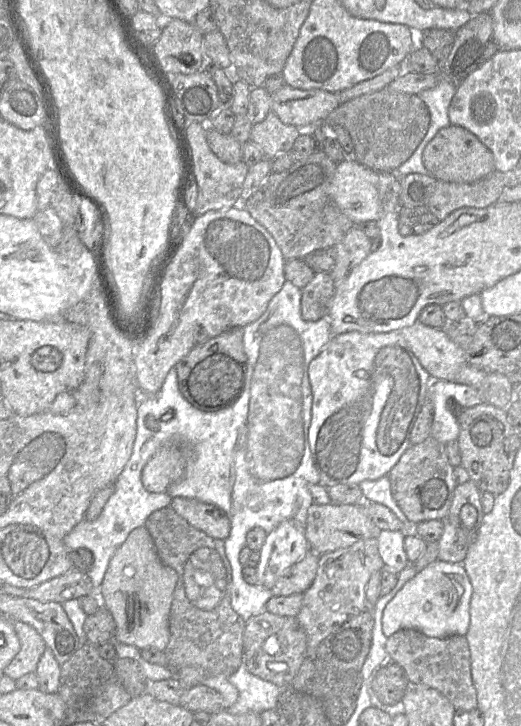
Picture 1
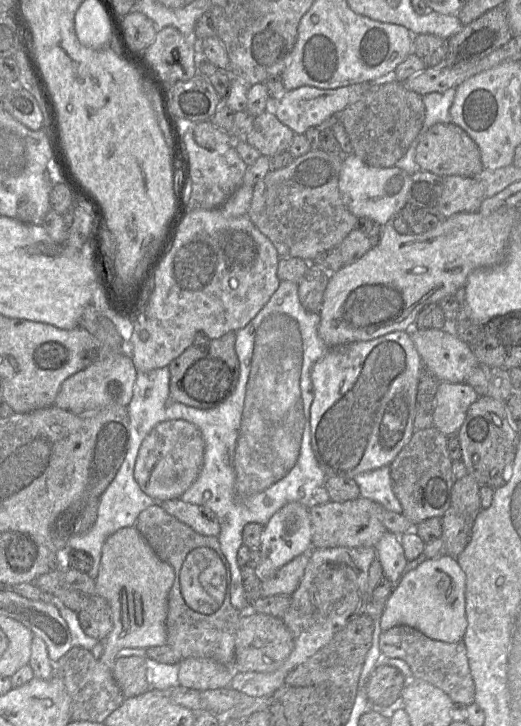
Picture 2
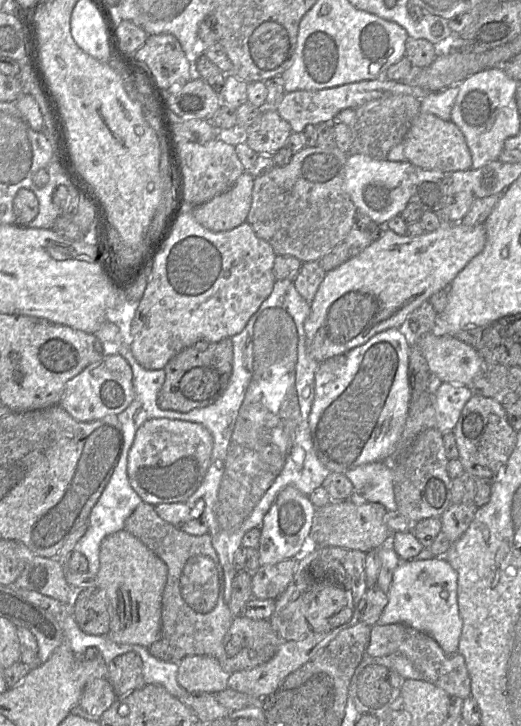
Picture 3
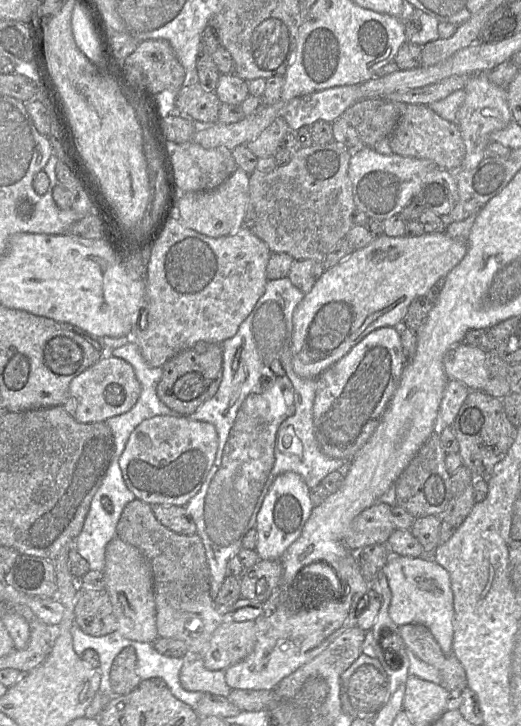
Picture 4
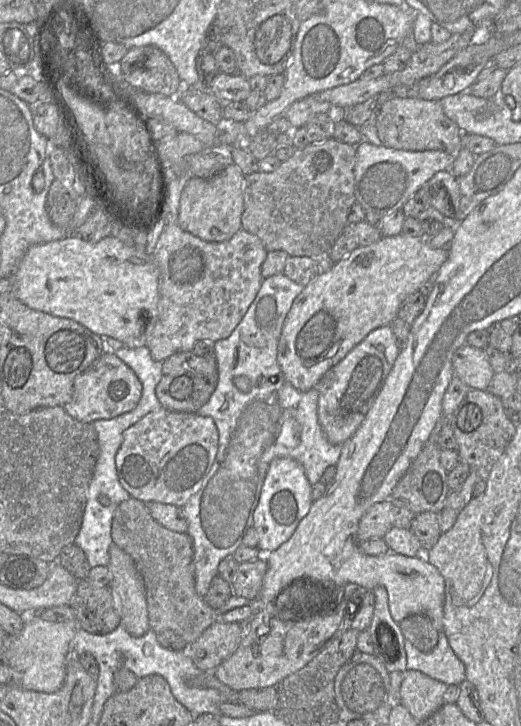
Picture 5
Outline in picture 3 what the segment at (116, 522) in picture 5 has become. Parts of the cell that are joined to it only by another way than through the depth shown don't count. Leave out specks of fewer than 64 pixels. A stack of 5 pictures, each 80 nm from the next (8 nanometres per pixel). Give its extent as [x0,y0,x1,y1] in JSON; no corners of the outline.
[124,501,234,659]

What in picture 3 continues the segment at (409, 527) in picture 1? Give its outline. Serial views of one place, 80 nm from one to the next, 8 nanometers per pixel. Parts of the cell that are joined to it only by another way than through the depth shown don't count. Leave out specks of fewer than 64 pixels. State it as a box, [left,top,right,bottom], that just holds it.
[345,461,398,512]

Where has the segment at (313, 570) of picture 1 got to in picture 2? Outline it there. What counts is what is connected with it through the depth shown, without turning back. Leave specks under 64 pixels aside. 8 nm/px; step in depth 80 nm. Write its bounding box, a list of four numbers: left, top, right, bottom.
[261,553,309,597]

